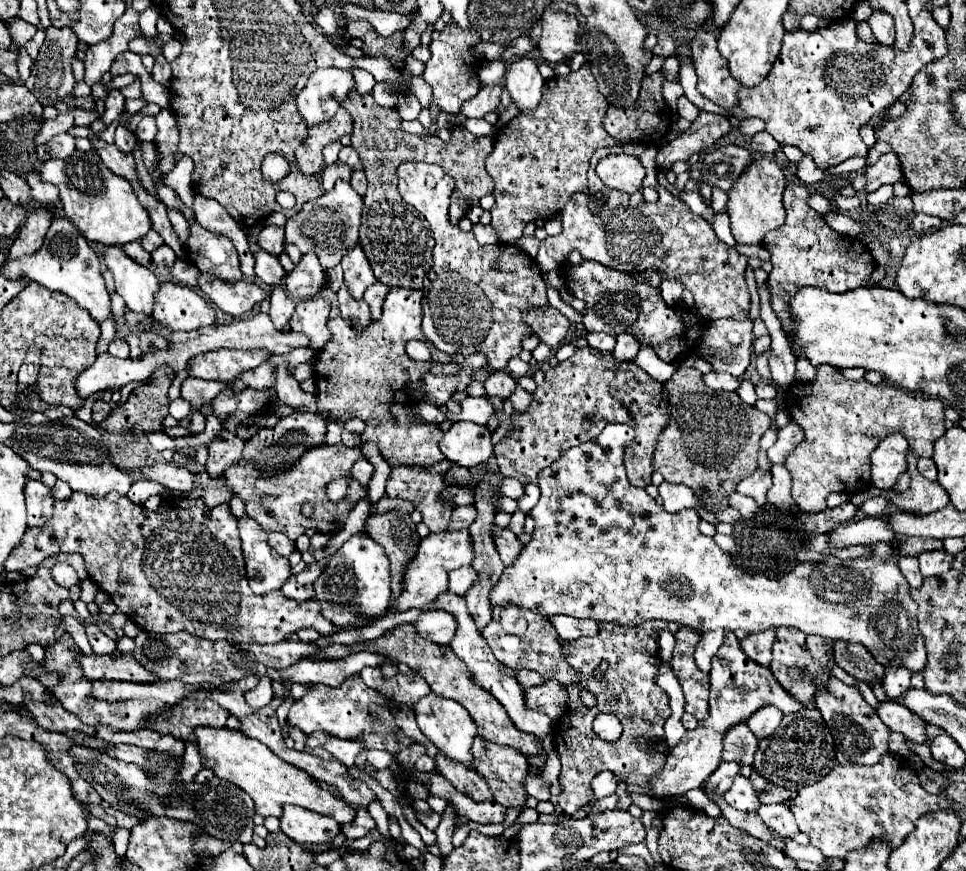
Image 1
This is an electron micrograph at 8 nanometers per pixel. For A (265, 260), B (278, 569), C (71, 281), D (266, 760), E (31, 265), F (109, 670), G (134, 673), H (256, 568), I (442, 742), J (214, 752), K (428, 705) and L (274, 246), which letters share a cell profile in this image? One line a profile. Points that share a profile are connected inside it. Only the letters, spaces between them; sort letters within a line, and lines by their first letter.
A
B H
C E
D J
F G
I K
L

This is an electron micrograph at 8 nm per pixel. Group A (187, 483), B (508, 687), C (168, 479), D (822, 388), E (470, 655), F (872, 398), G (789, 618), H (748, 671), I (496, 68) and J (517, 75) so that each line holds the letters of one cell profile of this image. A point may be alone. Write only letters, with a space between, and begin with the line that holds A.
A C
B E
D F
G
H
I
J

